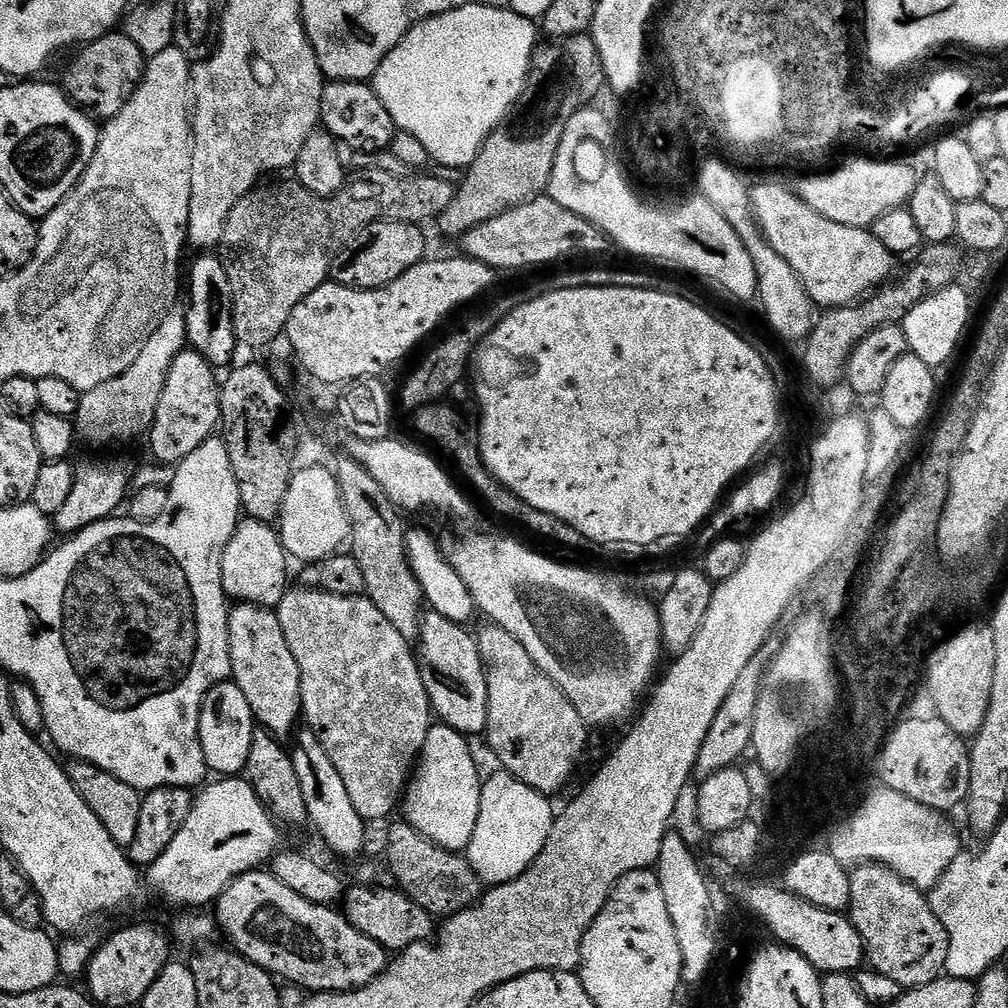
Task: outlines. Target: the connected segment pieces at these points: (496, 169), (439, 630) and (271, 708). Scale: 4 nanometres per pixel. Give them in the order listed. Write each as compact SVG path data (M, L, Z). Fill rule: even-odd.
M591 35L567 36L561 40L549 39L544 43L532 53L532 64L528 68L524 89L517 98L516 105L500 127L488 135L482 150L463 173L464 181L459 181L456 200L450 202L450 206L446 206L446 210L440 216L438 227L442 235L462 237L474 230L474 226L490 222L490 218L498 218L498 214L522 206L535 196L545 195L554 170L554 158L558 154L558 146L562 142L562 134L566 134L570 118L574 118L578 110L589 107L595 101L592 99L599 94L600 87L605 87L604 67Z
M425 611L420 622L418 663L428 701L439 723L475 738L483 737L488 730L488 676L480 661L476 637L468 630L465 625L455 624L442 614Z
M237 603L228 613L228 641L230 642L231 683L242 690L250 702L252 717L263 731L277 738L291 737L302 720L302 678L290 642L282 631L275 611L256 604Z

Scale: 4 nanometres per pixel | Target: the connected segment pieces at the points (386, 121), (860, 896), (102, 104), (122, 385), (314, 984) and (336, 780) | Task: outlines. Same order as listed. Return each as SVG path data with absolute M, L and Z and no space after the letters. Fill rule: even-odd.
M333 80L325 83L320 123L323 131L330 133L340 144L349 144L358 154L387 153L398 131L394 118L390 118L390 110L382 106L382 98L378 98L371 83L363 80Z
M862 864L851 869L848 899L850 919L864 943L867 963L875 971L898 982L902 990L940 979L946 966L948 935L921 889L882 864Z
M122 30L106 32L102 38L89 40L80 50L64 72L64 92L89 116L100 122L110 121L122 110L122 106L126 106L126 102L130 102L134 90L138 90L144 77L146 58Z
M180 310L168 312L166 318L162 318L158 330L150 334L146 346L142 346L142 354L134 358L130 370L81 395L74 417L77 437L96 448L128 444L140 435L141 439L152 427L158 410L158 398L162 398L162 386L166 386L166 374L174 358L178 358L178 354L188 347L187 315Z
M268 870L234 878L215 902L214 919L222 936L224 932L229 940L227 943L241 956L265 968L273 977L305 988L308 994L352 992L372 983L390 963L389 952L374 938L366 938L362 930L354 930L343 911L306 902L290 886L282 886Z
M306 726L295 733L296 748L291 749L294 762L294 774L298 774L298 782L302 785L302 798L306 798L308 824L316 827L324 844L336 856L356 856L364 848L368 840L365 820L354 810L354 802L350 802L350 794L338 774L334 762L330 762L330 754L322 750L318 738Z

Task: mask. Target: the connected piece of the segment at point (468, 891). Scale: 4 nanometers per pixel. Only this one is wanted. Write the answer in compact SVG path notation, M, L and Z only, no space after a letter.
M399 822L388 832L388 866L400 891L405 892L422 910L434 918L447 918L476 904L482 895L482 885L467 855L451 852L418 834L414 826Z

